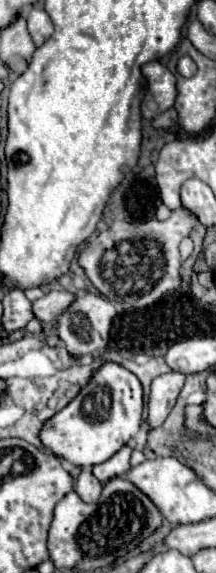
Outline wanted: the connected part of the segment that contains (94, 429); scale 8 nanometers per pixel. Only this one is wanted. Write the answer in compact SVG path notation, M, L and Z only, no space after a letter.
M104 364L84 390L58 414L44 422L40 442L54 456L76 466L96 466L112 458L138 432L142 418L142 386L140 380L118 364Z

